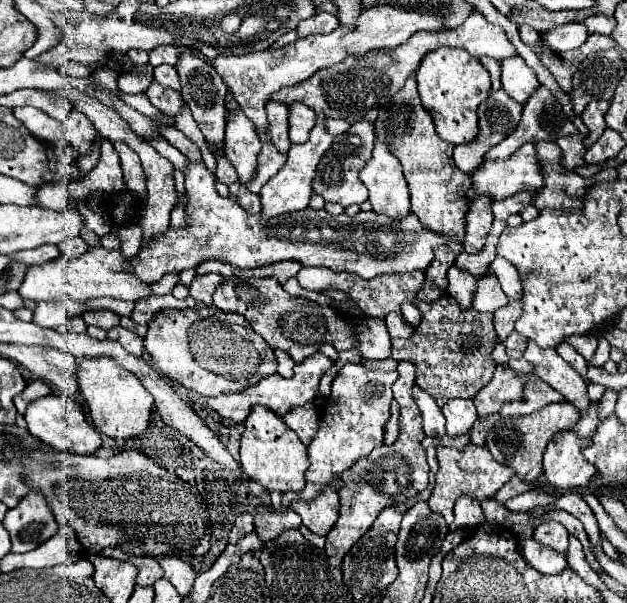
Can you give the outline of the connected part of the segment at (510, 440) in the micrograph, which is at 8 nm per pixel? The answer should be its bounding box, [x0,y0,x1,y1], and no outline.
[485,401,581,481]

